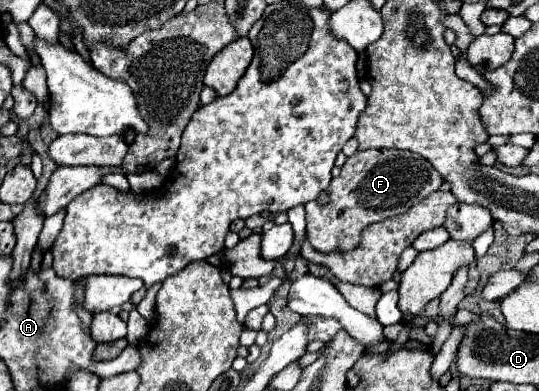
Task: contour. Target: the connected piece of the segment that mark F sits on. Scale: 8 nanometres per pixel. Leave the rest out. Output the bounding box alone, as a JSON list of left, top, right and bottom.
[306,149,442,253]

